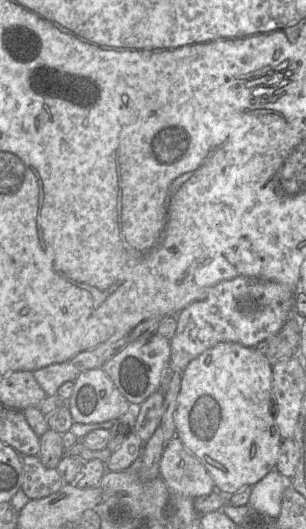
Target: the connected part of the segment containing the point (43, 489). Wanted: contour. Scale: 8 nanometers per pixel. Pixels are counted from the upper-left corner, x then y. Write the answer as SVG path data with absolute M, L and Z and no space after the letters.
M19 456L23 466L21 489L30 500L47 497L66 484L58 470L45 467L38 456Z

